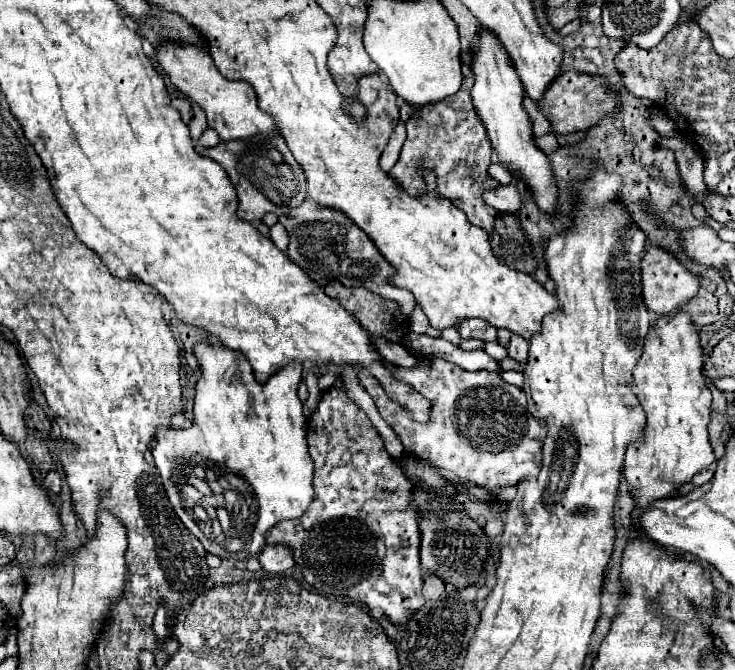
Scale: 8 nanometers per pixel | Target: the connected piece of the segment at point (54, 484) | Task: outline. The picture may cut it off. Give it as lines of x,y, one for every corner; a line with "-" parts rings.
51,470
51,472
45,476
45,480
43,480
43,488
49,490
51,494
59,494
59,492
61,492
61,476
59,476
59,472

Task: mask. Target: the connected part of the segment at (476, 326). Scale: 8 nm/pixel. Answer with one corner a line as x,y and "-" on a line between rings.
479,318
461,320
459,324
455,324
455,328
461,334
461,338
479,338
479,340
485,340
485,342
499,344
497,330
491,324
487,324
485,320
479,320

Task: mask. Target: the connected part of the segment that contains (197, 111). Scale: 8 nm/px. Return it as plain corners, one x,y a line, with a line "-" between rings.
191,104
191,106
193,106
193,118
189,122
189,132
191,132
191,138
197,142
203,130
207,128
207,122
205,122
205,112
197,104

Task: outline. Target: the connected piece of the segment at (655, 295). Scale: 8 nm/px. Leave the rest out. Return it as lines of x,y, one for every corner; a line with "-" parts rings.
653,244
645,252
641,262
641,286
647,308
655,314
669,314
679,310
687,300
691,300
697,294
701,286
701,276
689,272
673,252
667,252
667,248

